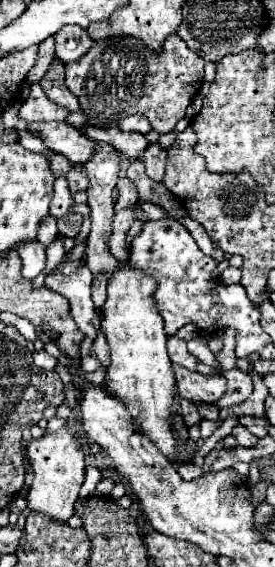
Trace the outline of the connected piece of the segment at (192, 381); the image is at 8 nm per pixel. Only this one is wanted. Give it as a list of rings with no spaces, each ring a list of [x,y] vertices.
[[[172,365],[176,373],[176,389],[178,395],[192,401],[216,403],[226,393],[224,377],[206,377],[196,371],[188,371],[182,365]]]

